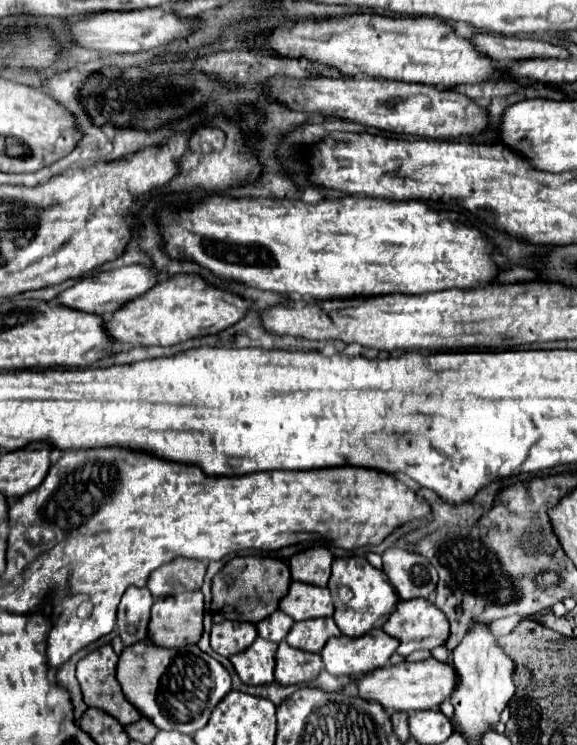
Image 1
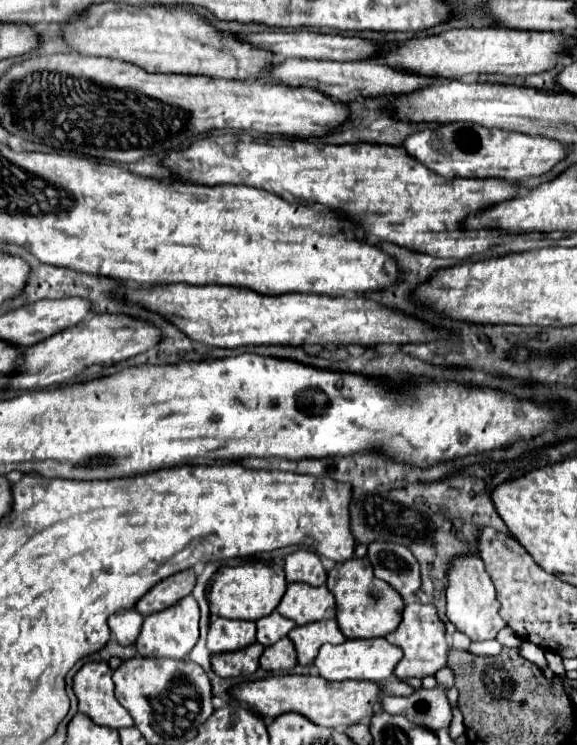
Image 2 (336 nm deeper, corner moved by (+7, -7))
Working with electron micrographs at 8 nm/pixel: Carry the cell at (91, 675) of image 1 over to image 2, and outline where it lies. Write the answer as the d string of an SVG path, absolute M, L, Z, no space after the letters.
M89 661L79 669L79 673L75 675L75 685L73 685L73 691L79 699L79 711L89 715L97 725L105 725L111 729L133 727L131 715L115 699L115 693L113 693L115 687L113 687L111 675L113 675L113 669L107 665L107 661Z

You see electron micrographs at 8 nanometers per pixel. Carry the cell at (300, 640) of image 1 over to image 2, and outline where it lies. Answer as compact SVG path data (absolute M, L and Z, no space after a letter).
M327 619L327 621L307 623L303 627L295 627L287 637L295 645L299 665L311 665L323 643L333 643L333 645L345 643L345 637L339 631L335 619Z

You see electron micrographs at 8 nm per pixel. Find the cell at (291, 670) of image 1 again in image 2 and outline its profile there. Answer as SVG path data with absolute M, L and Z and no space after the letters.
M289 637L279 639L275 645L265 647L261 655L261 669L265 671L285 671L297 665L297 653Z

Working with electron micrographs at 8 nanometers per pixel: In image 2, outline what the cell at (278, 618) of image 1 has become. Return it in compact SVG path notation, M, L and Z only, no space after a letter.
M273 611L271 615L257 621L257 641L265 647L273 645L281 637L285 637L293 627L295 623L291 623L291 619L285 619L277 611Z

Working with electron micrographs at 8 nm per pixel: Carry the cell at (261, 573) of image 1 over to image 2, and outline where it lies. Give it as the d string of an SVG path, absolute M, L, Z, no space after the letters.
M245 563L237 567L223 567L213 575L209 589L209 609L211 613L225 619L247 619L257 621L267 617L279 605L279 599L285 595L287 581L281 567L273 567L269 563Z

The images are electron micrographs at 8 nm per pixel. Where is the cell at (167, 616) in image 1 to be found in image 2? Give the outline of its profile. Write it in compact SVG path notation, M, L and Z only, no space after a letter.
M187 595L179 603L145 617L141 635L135 643L137 653L141 657L169 657L169 659L185 659L199 639L199 607L193 595Z

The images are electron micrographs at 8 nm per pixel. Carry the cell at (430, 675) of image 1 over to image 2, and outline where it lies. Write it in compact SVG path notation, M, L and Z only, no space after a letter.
M271 675L265 679L249 681L231 691L243 705L255 707L263 717L277 717L281 713L301 713L317 725L345 729L361 719L371 719L381 705L381 685L367 680L327 681L319 675Z

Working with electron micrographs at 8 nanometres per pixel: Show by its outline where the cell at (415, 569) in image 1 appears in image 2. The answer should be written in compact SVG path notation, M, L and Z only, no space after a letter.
M371 543L367 551L375 575L387 581L403 599L409 599L421 587L419 563L413 553L399 543Z

